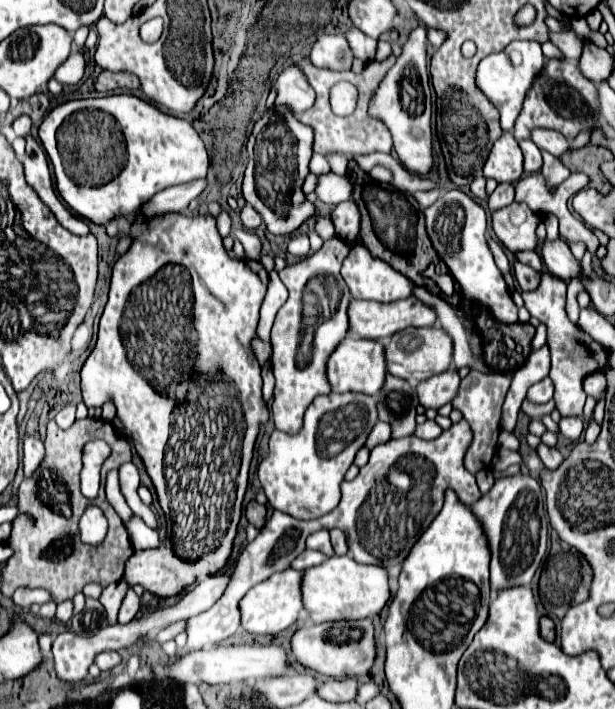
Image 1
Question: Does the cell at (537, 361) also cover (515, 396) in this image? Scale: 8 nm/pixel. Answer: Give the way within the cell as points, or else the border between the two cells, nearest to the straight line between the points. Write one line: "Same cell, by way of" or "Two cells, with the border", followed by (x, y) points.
Same cell, by way of (523, 378)

